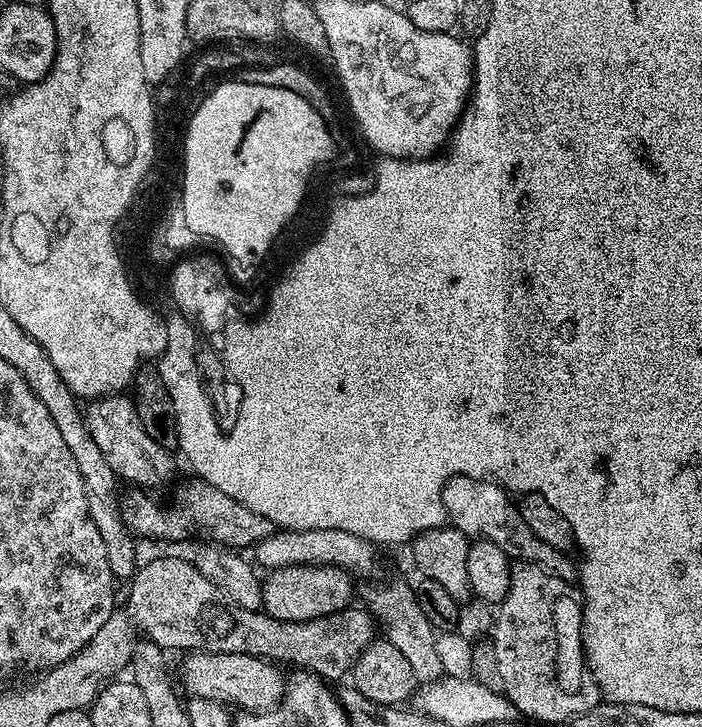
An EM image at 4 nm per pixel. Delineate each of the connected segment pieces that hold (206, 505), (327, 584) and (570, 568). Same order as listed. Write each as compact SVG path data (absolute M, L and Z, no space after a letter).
M191 478L176 492L176 501L163 508L156 500L151 500L144 490L132 490L122 500L123 519L130 533L140 536L153 536L156 540L180 540L187 532L197 532L200 538L207 538L223 547L233 550L255 549L266 538L270 538L274 525L270 518L254 514L250 506L234 502L230 494L222 494L214 486L199 478Z
M295 564L289 568L277 568L263 577L262 608L284 623L302 623L332 615L353 603L352 580L349 573L332 564Z
M455 476L446 482L442 490L442 502L451 527L457 528L463 536L489 540L500 547L512 562L537 564L542 570L575 585L578 580L578 564L567 560L565 553L534 536L534 531L526 526L522 514L515 503L511 504L509 493L499 484L485 478L475 480L469 476Z

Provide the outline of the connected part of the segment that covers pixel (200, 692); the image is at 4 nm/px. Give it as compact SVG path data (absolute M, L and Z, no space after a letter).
M193 651L182 664L192 664L192 680L188 680L184 672L180 676L183 691L187 691L189 697L216 700L230 706L236 704L243 711L271 711L279 704L287 688L285 673L282 674L275 663L260 656Z

